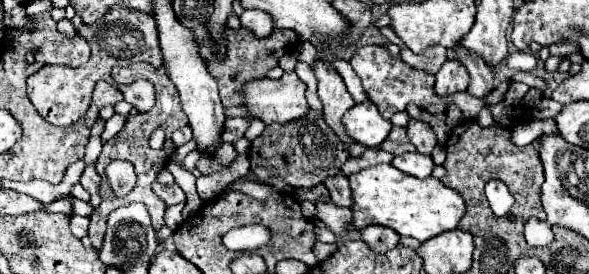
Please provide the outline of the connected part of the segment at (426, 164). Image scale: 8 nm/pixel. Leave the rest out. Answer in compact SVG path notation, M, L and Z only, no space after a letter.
M404 153L404 155L398 155L394 157L392 165L412 177L418 177L418 179L426 179L432 175L432 169L434 169L434 161L430 155L424 155L424 153Z

